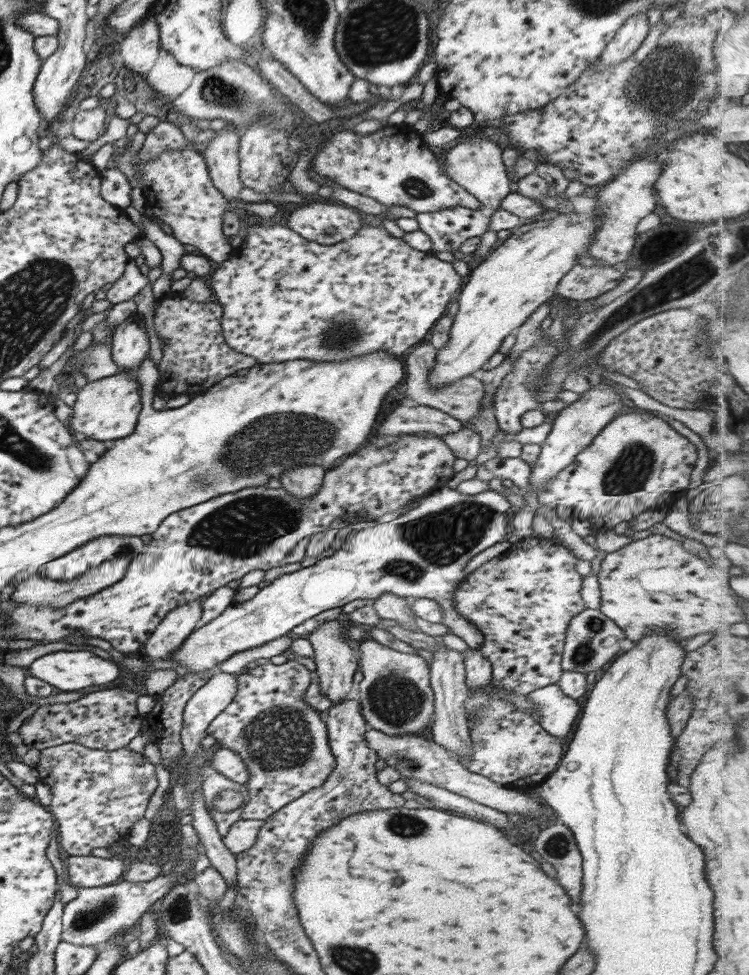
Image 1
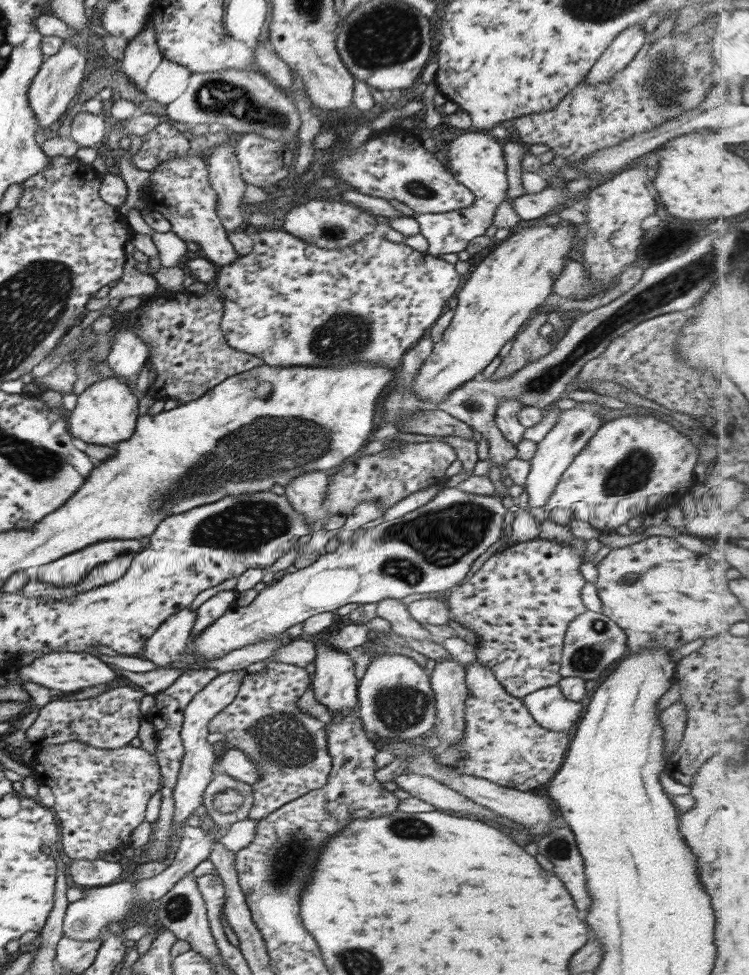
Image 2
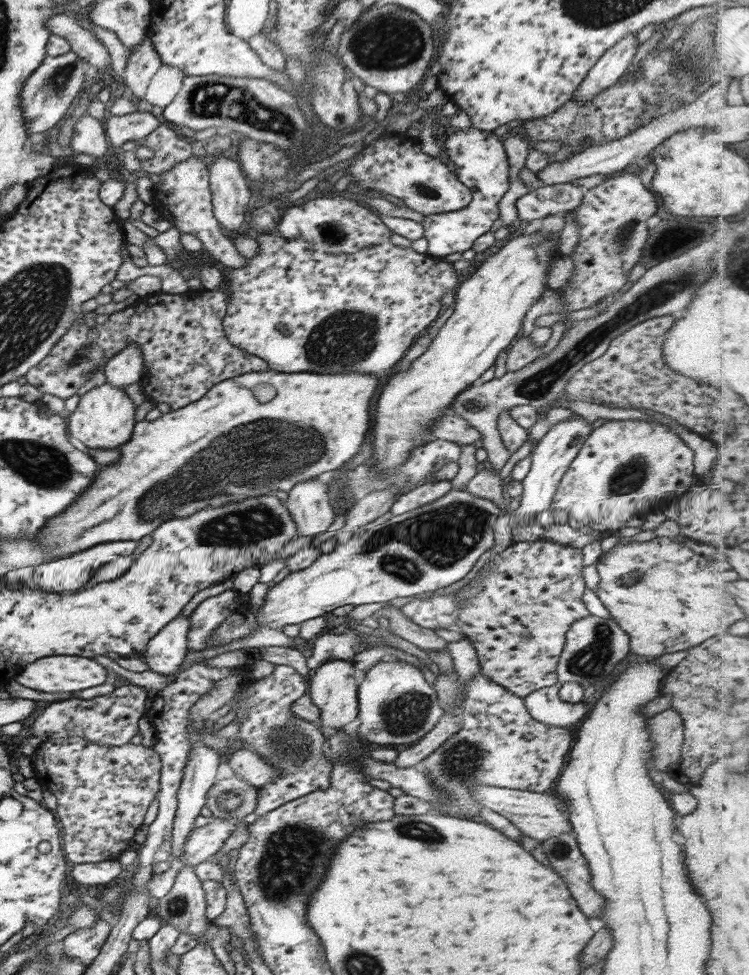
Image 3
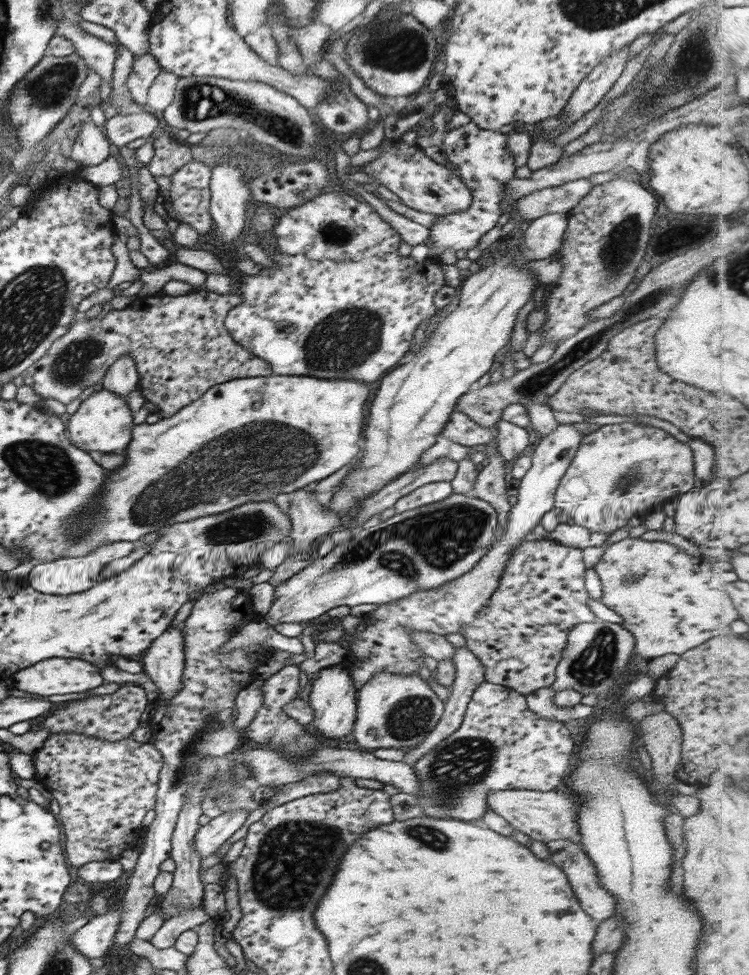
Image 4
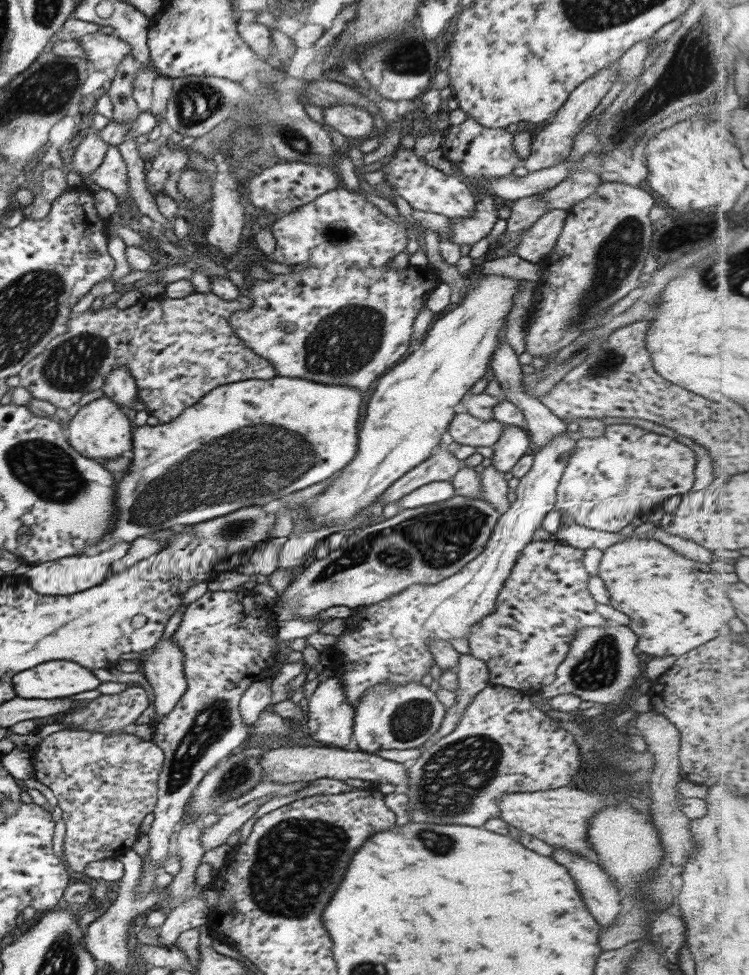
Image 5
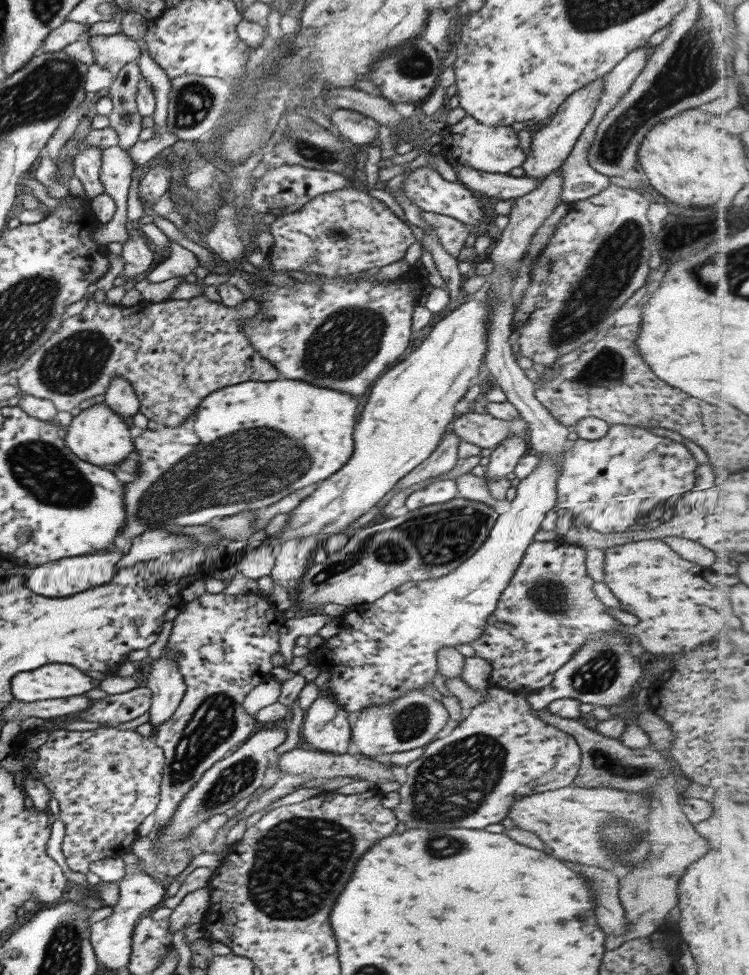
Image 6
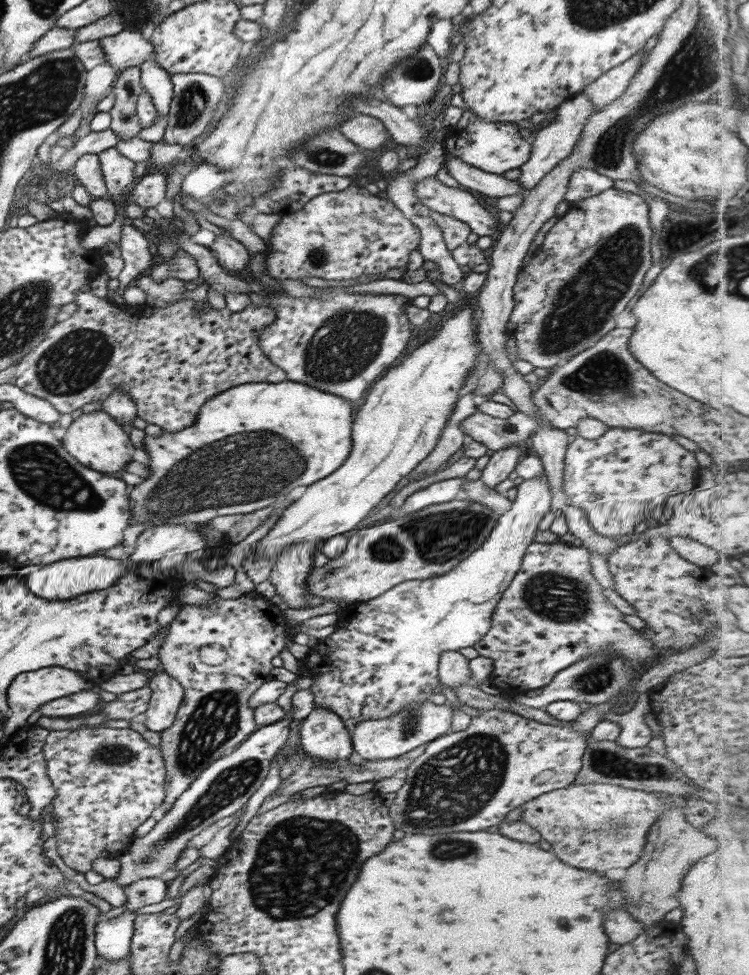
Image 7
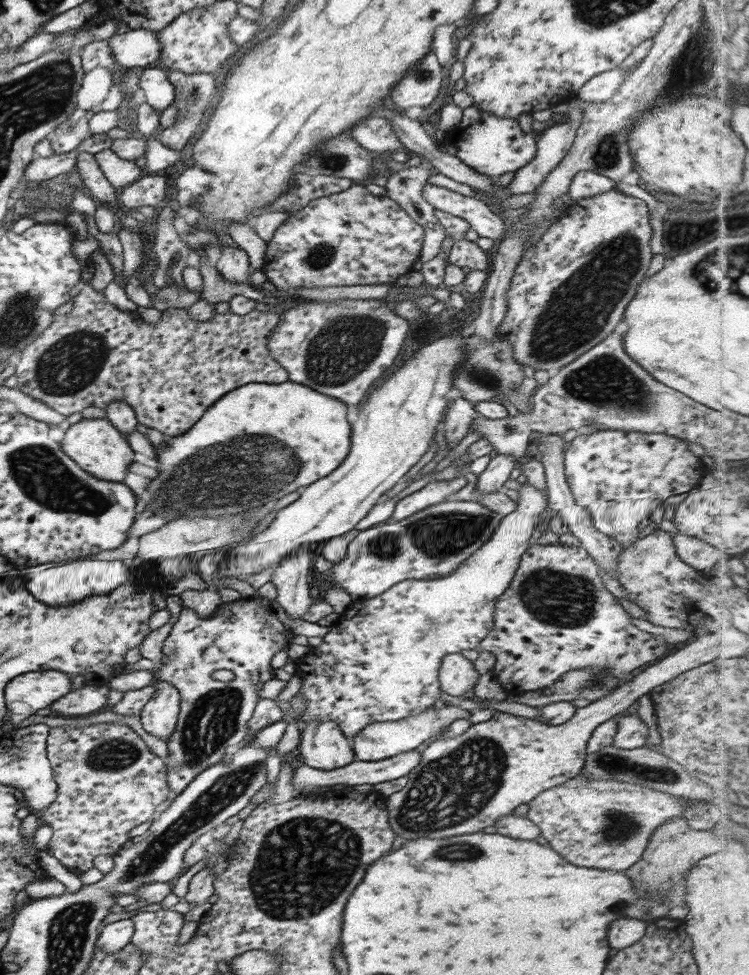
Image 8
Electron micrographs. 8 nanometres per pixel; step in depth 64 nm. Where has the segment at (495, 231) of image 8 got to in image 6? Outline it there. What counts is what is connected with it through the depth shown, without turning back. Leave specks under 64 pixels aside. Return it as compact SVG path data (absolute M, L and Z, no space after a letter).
M420 166L403 178L400 188L403 189L405 197L422 211L451 216L451 218L459 220L464 225L469 224L469 226L477 228L479 232L485 230L485 225L483 225L483 222L485 222L485 212L481 211L475 193L465 188L457 180L448 182L439 176L437 171L429 170L427 166Z

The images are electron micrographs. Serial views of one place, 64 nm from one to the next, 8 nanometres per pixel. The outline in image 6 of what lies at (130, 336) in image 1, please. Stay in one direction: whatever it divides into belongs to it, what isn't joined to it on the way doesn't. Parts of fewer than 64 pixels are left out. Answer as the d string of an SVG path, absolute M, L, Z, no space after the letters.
M115 376L102 396L102 402L121 418L129 418L137 414L139 402L133 393L133 388L127 380Z

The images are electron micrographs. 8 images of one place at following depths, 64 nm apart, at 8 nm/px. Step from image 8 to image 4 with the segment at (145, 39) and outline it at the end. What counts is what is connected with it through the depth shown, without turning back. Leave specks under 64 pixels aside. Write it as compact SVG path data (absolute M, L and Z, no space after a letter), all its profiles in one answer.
M61 18L55 26L55 35L71 41L75 54L79 56L88 68L92 68L102 80L110 80L117 47L115 43L107 43L101 39L83 32L77 22Z

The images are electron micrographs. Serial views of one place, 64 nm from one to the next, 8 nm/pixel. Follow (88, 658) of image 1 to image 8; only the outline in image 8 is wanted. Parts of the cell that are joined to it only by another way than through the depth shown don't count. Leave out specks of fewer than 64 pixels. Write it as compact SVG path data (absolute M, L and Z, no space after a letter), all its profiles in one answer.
M55 670L17 675L7 681L3 694L7 712L23 720L71 691L72 678Z

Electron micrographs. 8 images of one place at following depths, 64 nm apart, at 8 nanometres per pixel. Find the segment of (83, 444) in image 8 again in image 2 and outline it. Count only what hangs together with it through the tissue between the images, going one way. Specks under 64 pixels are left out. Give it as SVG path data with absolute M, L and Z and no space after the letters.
M109 376L76 392L76 395L75 408L65 414L68 432L72 438L87 444L115 447L117 442L127 440L133 434L138 417L138 400L129 392L127 384Z

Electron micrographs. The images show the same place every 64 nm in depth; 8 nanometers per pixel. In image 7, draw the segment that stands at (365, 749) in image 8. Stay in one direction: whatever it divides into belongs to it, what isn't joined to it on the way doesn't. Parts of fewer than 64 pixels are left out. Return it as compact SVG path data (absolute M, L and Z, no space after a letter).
M432 702L409 704L403 706L397 714L389 718L371 718L361 720L353 726L350 733L352 749L361 760L373 761L399 757L410 750L427 744L447 734L453 718L453 709L450 704L435 705Z

